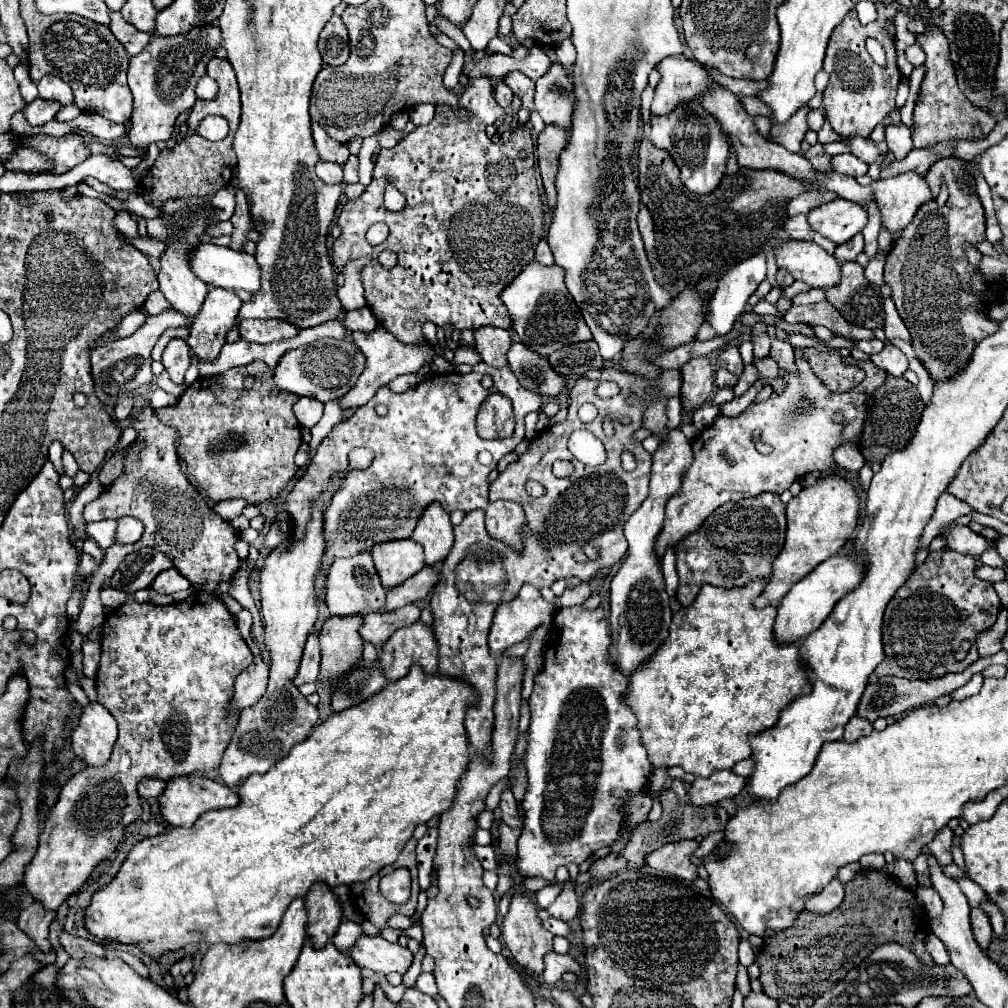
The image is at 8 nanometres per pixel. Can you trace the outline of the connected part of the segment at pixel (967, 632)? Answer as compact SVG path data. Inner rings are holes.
M950 549L928 555L886 607L882 637L886 657L876 667L872 681L884 675L904 679L942 677L968 669L980 657L976 647L972 647L962 661L954 657L962 641L974 641L978 633L992 627L1002 609L992 583L976 577L976 567L978 563L972 555L960 555Z

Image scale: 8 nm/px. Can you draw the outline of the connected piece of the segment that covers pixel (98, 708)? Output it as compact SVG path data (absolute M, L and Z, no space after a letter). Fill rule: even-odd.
M90 703L84 707L78 727L72 733L72 751L90 767L98 767L110 759L116 737L118 729L112 713L100 703Z

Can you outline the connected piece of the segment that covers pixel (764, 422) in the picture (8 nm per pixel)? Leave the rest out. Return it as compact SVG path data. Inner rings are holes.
M794 347L794 359L798 371L780 377L786 383L784 391L774 391L766 401L752 403L736 419L724 419L718 415L706 429L706 435L702 431L700 441L698 437L692 441L694 463L684 473L680 495L674 495L666 505L664 529L656 541L658 555L662 555L668 545L676 545L684 535L698 529L716 507L728 501L756 497L764 491L782 493L802 475L828 469L836 447L860 441L860 429L864 427L866 417L866 399L886 381L886 373L872 363L872 373L866 373L862 383L848 393L832 393L816 377L816 373L812 373L804 347ZM838 413L842 413L842 423L834 421ZM756 429L760 431L760 441L770 445L772 453L762 455L756 449L752 441L752 433ZM724 455L728 455L732 463L724 459Z

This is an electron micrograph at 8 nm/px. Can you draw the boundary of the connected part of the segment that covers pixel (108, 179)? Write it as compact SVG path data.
M92 155L84 163L80 163L78 167L74 167L68 175L54 175L56 189L62 189L64 185L76 185L78 181L82 181L82 177L88 177L88 175L96 177L98 181L102 181L110 189L134 191L132 173L124 163L120 163L118 155L112 155L112 157Z

